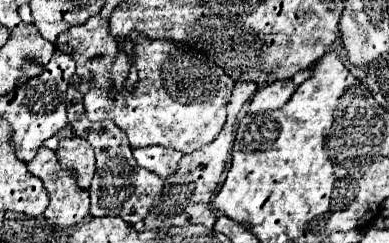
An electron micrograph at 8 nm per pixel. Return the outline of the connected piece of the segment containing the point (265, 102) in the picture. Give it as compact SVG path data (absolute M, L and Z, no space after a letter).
M285 79L285 81L277 81L277 83L271 83L267 87L261 87L253 101L249 103L249 111L255 113L255 111L267 111L267 109L279 109L283 107L291 95L295 93L295 85L291 79Z

